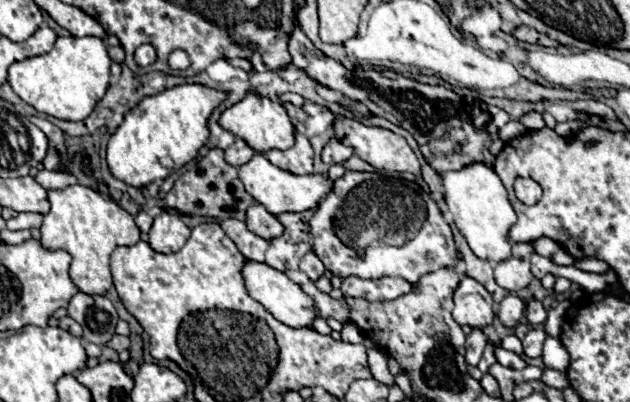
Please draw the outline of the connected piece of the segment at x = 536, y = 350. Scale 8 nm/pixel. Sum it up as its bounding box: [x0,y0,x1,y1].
[522,328,546,358]

